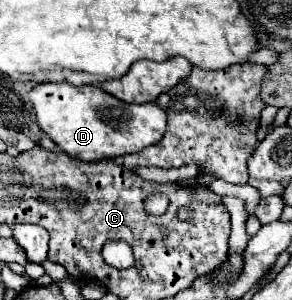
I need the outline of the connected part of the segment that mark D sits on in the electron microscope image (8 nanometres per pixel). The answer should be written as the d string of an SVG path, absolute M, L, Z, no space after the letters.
M67 82L39 84L29 92L39 128L69 156L97 162L117 158L157 144L165 134L167 114L157 104L125 104L97 86L71 86Z

